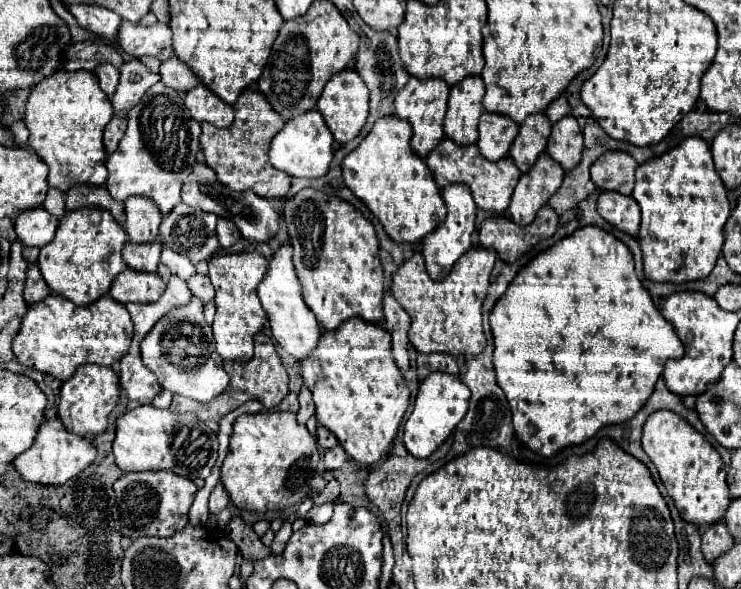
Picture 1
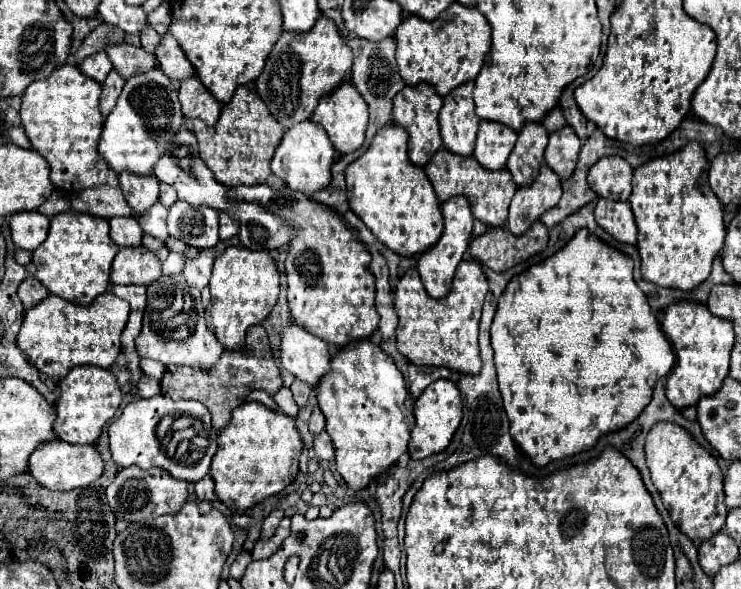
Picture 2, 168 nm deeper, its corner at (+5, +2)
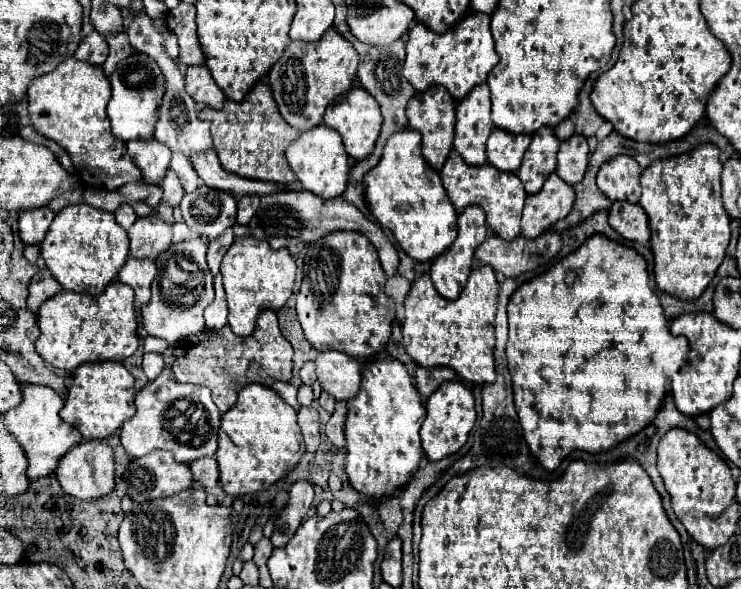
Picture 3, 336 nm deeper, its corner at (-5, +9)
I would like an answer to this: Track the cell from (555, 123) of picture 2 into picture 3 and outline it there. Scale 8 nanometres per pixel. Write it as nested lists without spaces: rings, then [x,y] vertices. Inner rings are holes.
[[[567,117],[567,119],[563,119],[563,121],[555,127],[555,135],[563,141],[563,139],[567,139],[567,137],[573,135],[573,129],[575,129],[575,125],[573,125],[571,117]]]

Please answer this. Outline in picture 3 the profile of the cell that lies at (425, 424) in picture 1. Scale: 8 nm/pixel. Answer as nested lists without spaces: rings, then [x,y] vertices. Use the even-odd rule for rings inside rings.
[[[445,381],[439,389],[427,399],[427,417],[421,425],[421,443],[429,461],[439,461],[451,453],[457,453],[475,425],[475,405],[473,393],[461,381]]]

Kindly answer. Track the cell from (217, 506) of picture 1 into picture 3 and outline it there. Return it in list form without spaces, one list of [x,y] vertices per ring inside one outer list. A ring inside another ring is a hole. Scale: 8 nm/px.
[[[203,457],[191,463],[191,471],[195,481],[199,481],[205,489],[211,489],[219,483],[219,471],[217,471],[217,461],[215,457]]]

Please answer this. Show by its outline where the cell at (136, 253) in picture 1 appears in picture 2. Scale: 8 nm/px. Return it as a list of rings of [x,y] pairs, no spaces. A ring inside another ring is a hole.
[[[113,216],[109,220],[111,224],[111,240],[119,246],[119,248],[133,248],[133,246],[141,246],[141,226],[137,224],[135,218],[123,218],[123,216]]]

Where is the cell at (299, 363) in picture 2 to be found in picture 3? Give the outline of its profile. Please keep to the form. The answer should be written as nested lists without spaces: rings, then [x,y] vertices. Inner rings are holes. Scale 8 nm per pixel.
[[[335,349],[315,353],[315,375],[323,391],[339,401],[357,395],[361,385],[361,363]]]

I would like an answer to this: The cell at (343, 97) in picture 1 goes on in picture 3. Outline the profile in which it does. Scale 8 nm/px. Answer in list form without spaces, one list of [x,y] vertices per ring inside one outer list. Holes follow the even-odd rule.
[[[353,87],[347,95],[339,97],[339,101],[333,101],[327,107],[327,113],[323,117],[323,123],[327,127],[333,127],[333,129],[339,131],[339,135],[343,137],[343,145],[345,145],[347,153],[353,159],[365,159],[373,151],[375,141],[377,141],[379,131],[381,131],[379,103],[363,87]]]

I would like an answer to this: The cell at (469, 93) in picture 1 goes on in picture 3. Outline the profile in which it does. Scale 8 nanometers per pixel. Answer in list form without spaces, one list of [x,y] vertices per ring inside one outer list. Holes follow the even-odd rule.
[[[485,83],[471,89],[471,93],[457,103],[453,147],[469,165],[487,163],[485,141],[493,131],[493,121],[489,113],[491,101],[489,101],[489,87]]]

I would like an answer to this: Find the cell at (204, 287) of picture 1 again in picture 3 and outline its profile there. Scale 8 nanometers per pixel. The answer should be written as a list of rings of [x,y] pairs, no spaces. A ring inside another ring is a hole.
[[[227,229],[221,237],[217,237],[217,239],[213,239],[209,243],[209,249],[207,249],[207,265],[209,265],[209,269],[211,269],[213,275],[219,273],[219,263],[221,263],[225,251],[231,247],[231,243],[233,243],[233,229]]]

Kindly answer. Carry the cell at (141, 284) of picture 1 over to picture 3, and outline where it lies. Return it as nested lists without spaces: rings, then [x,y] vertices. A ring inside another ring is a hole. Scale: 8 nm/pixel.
[[[157,213],[147,219],[139,217],[127,233],[131,241],[129,257],[157,259],[163,249],[169,249],[171,245],[171,229],[157,217]]]

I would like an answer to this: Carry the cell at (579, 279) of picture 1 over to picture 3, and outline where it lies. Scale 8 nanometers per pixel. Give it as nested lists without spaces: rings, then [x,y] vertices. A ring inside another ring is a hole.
[[[591,235],[577,251],[573,251],[573,253],[569,253],[567,257],[563,257],[557,265],[553,265],[549,271],[545,271],[545,273],[541,273],[539,277],[535,277],[535,279],[531,279],[531,281],[527,281],[527,283],[523,283],[513,295],[511,295],[511,299],[509,299],[509,305],[507,305],[507,315],[509,315],[509,339],[507,339],[507,349],[505,349],[505,353],[507,353],[507,367],[509,367],[509,373],[511,373],[511,379],[513,379],[513,395],[515,395],[515,407],[517,407],[517,413],[519,413],[519,421],[521,421],[521,427],[523,427],[523,435],[525,435],[525,441],[527,441],[527,445],[529,445],[529,449],[531,449],[531,453],[539,459],[539,463],[547,469],[547,471],[553,471],[553,469],[557,469],[559,467],[559,463],[571,453],[571,451],[575,451],[575,449],[581,449],[581,451],[589,451],[589,453],[599,453],[599,451],[607,451],[607,449],[611,449],[611,447],[615,447],[617,443],[621,443],[623,439],[627,439],[627,437],[631,437],[633,433],[637,433],[639,429],[643,429],[649,421],[651,421],[651,417],[655,417],[655,413],[659,411],[659,405],[663,403],[663,399],[667,397],[667,393],[669,393],[669,387],[672,385],[672,396],[673,396],[673,377],[681,377],[679,373],[681,373],[681,365],[683,365],[683,361],[687,359],[687,353],[689,353],[689,343],[687,343],[687,339],[685,337],[673,337],[671,333],[669,333],[669,327],[667,327],[667,319],[665,319],[665,315],[663,315],[663,309],[661,309],[661,303],[659,303],[659,299],[657,299],[657,295],[651,291],[651,287],[649,287],[649,273],[647,273],[647,263],[645,263],[645,259],[635,251],[635,249],[631,249],[631,247],[627,247],[627,245],[623,245],[623,243],[617,243],[617,241],[611,241],[611,239],[607,239],[605,235]]]

